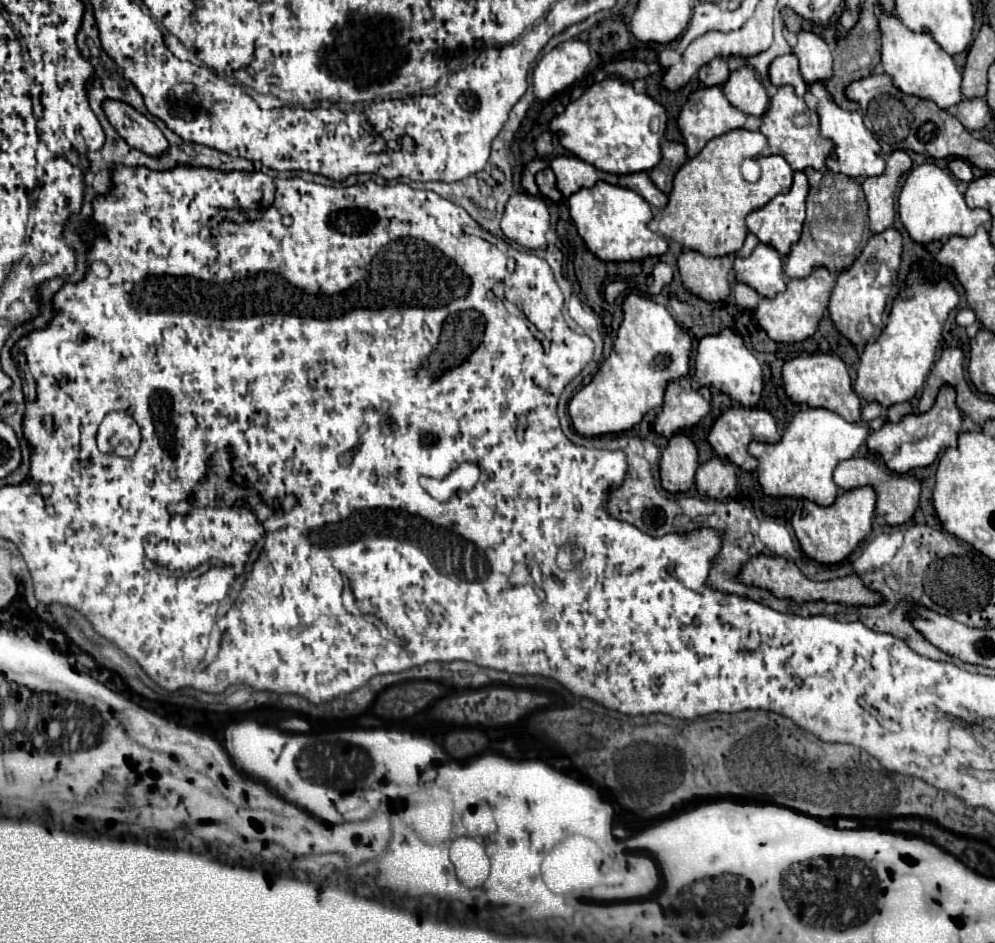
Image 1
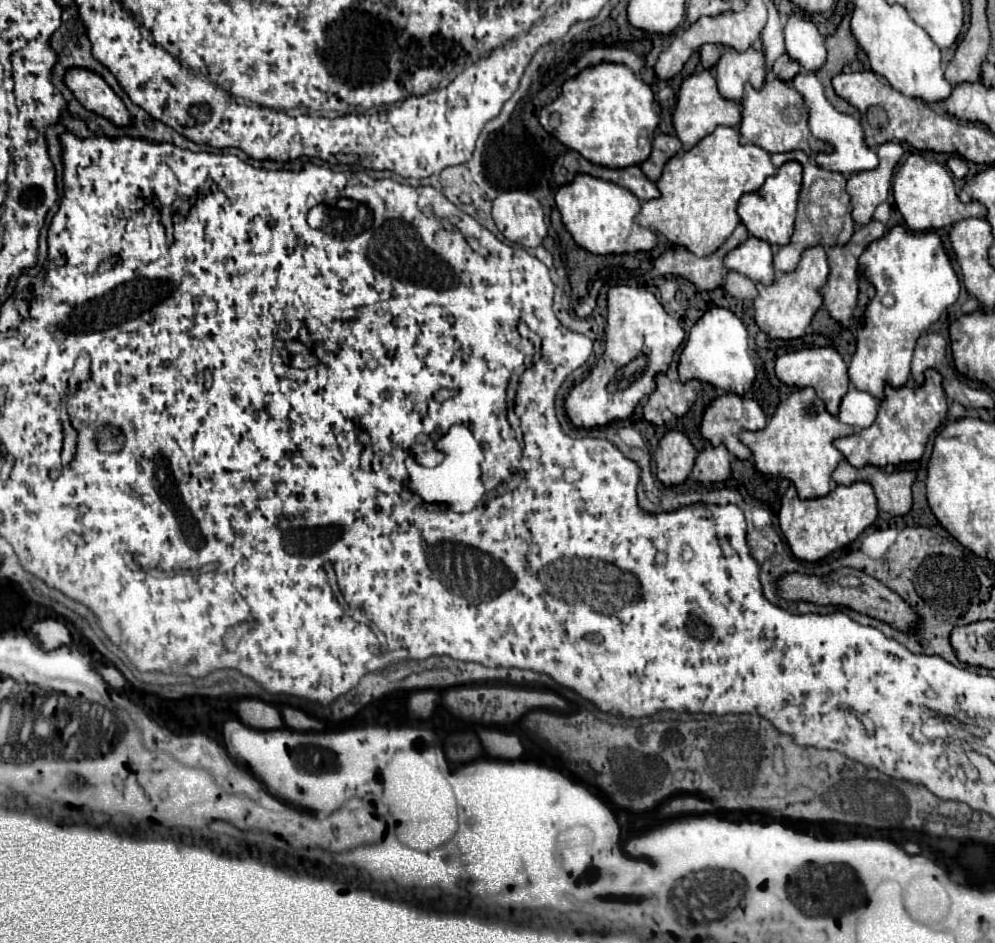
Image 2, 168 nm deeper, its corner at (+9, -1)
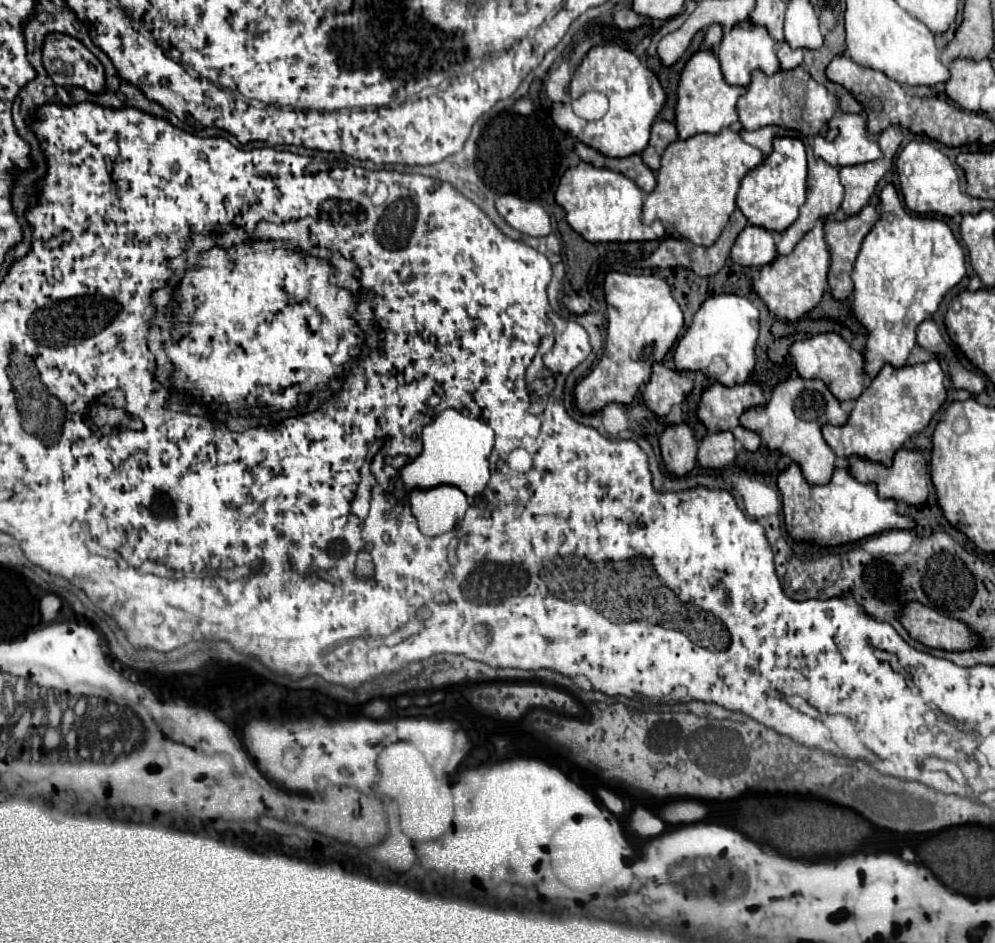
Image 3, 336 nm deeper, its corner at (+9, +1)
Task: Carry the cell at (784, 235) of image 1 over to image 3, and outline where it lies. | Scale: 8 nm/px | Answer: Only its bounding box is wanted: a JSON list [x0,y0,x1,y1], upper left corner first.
[737,137,807,233]

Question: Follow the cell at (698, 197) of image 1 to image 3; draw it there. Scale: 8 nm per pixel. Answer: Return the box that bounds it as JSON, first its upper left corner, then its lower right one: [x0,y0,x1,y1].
[643,129,763,247]

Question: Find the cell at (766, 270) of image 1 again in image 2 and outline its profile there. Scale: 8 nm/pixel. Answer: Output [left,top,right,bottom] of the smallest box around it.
[723,237,775,285]

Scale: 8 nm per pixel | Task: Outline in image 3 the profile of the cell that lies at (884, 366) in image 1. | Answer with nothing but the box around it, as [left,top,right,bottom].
[853,185,965,379]

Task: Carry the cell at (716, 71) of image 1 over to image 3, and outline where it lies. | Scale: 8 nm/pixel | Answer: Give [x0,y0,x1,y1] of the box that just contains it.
[705,25,723,49]

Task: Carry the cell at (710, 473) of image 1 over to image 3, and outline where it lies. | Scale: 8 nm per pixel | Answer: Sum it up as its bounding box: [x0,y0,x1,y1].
[697,431,735,469]

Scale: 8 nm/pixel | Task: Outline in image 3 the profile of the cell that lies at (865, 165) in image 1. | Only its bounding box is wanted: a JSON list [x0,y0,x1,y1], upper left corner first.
[815,113,881,167]

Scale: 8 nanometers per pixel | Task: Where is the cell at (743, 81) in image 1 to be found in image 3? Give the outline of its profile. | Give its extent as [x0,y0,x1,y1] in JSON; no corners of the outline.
[717,25,779,87]

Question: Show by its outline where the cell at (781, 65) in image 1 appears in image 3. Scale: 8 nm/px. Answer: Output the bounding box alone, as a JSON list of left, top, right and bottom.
[777,43,803,69]

